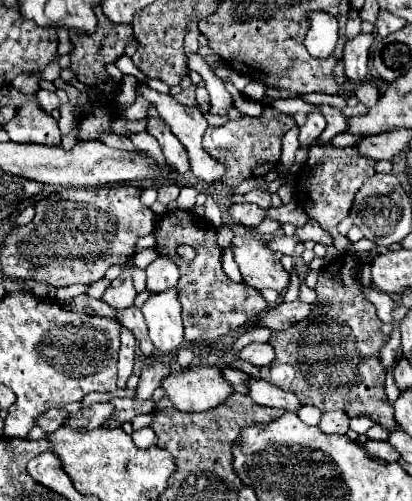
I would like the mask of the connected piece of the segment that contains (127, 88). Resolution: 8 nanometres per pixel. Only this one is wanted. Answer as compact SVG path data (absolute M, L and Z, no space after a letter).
M124 75L121 81L120 94L117 96L117 101L121 105L132 105L137 97L135 83L137 79L132 75Z

